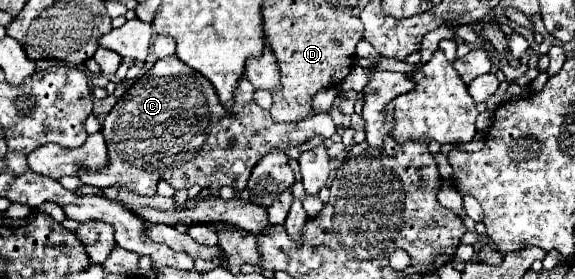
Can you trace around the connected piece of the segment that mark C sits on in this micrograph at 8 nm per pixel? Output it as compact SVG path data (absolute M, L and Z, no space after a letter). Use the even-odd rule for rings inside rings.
M176 56L160 58L126 90L102 124L110 166L100 172L80 170L78 178L82 184L98 188L124 186L140 196L154 196L160 180L166 180L176 190L188 190L192 186L220 190L222 186L232 186L241 191L247 186L256 162L270 148L285 151L300 146L314 134L322 138L336 134L336 124L330 114L308 116L300 124L278 124L270 118L268 110L262 110L252 100L252 94L252 84L242 78L234 106L224 108L204 76L196 74ZM212 162L224 164L212 170Z

